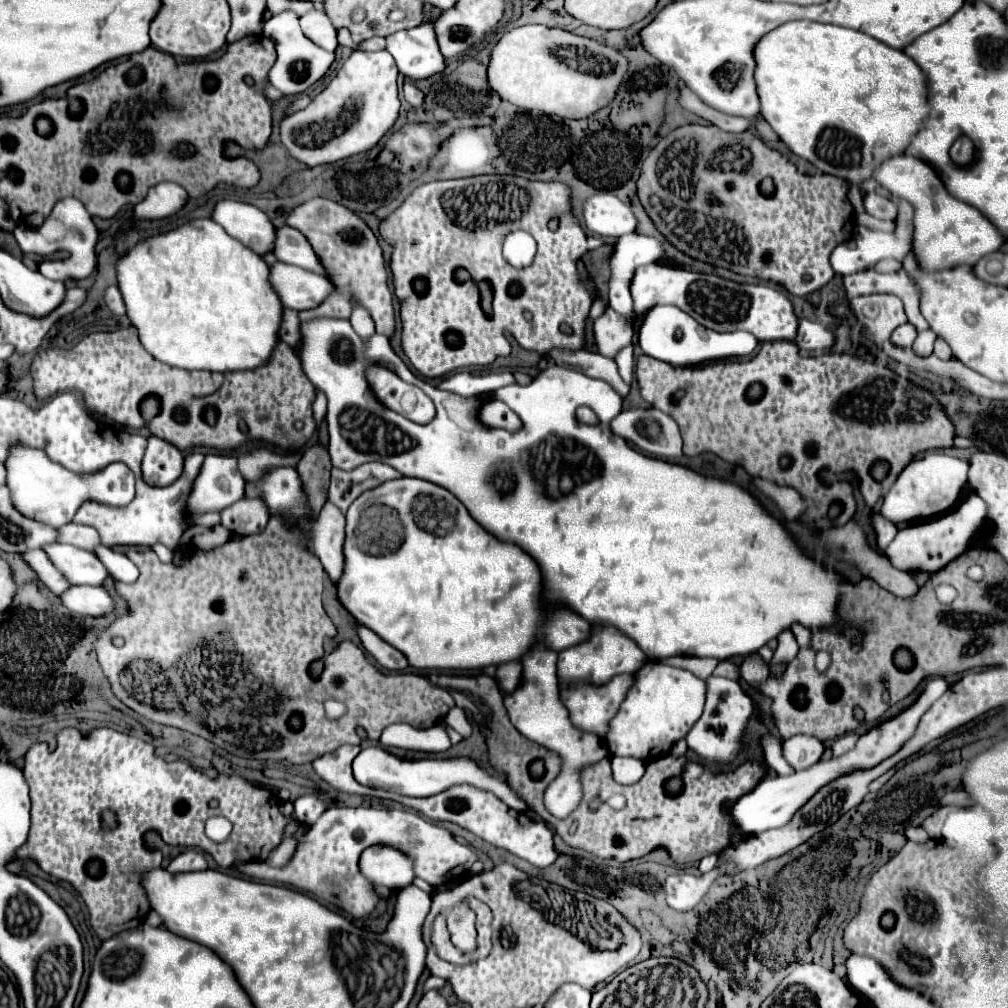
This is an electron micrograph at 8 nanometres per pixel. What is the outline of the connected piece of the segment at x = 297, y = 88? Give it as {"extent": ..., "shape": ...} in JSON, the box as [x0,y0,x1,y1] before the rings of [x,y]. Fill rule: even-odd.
{"extent":[264,10,334,96],"shape":[[[284,10],[280,14],[274,14],[270,20],[266,20],[264,30],[266,30],[266,38],[270,38],[274,42],[276,52],[278,52],[278,58],[268,72],[268,80],[284,96],[296,96],[296,94],[304,92],[308,86],[312,86],[316,80],[320,80],[326,74],[326,70],[330,68],[330,64],[334,62],[332,52],[318,48],[314,42],[310,42],[302,34],[300,24],[298,24],[298,16],[292,10]]]}

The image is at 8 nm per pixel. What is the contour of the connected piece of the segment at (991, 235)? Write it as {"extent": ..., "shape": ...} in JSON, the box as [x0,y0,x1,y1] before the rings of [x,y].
{"extent":[872,154,1004,272],"shape":[[[906,154],[892,156],[878,166],[878,172],[872,178],[892,196],[900,196],[916,208],[912,252],[920,272],[938,272],[962,264],[974,266],[982,256],[1004,244],[1002,234],[976,208],[970,208],[946,192],[942,180],[926,162]]]}

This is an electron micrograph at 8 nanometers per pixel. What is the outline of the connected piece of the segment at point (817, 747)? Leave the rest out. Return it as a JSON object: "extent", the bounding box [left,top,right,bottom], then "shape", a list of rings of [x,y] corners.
{"extent":[782,736,822,770],"shape":[[[792,736],[788,740],[782,740],[782,756],[794,770],[802,770],[816,764],[822,752],[822,742],[812,736]]]}

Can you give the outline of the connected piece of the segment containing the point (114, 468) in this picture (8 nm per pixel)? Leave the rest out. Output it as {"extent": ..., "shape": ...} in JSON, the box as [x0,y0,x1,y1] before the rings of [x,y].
{"extent":[4,444,134,528],"shape":[[[10,444],[10,452],[4,460],[6,464],[6,486],[10,488],[10,498],[14,508],[22,512],[22,516],[30,516],[40,524],[50,524],[50,528],[60,528],[72,522],[76,510],[82,502],[96,500],[112,506],[126,506],[134,498],[134,472],[126,468],[122,462],[114,462],[106,466],[102,472],[78,476],[64,466],[52,462],[46,452],[38,448],[30,448],[26,444]]]}

